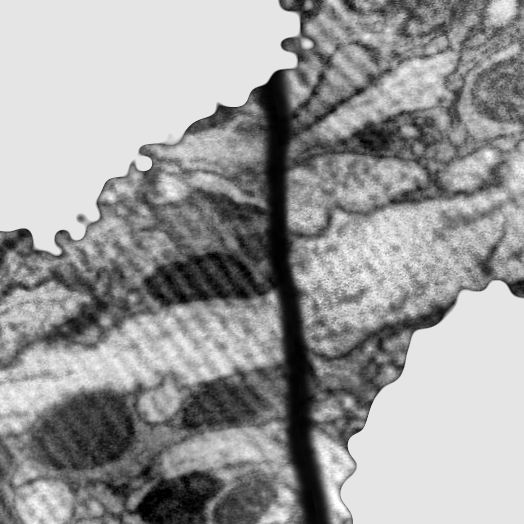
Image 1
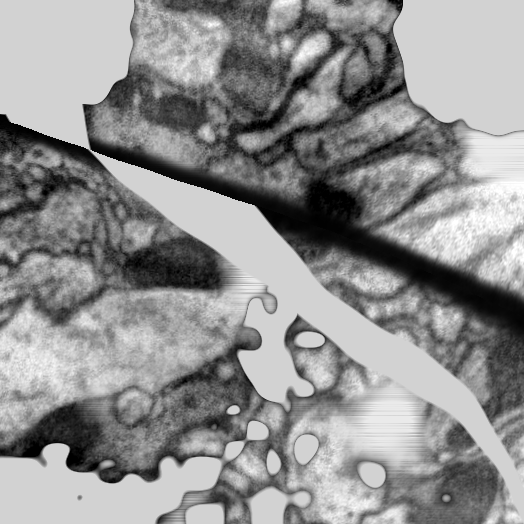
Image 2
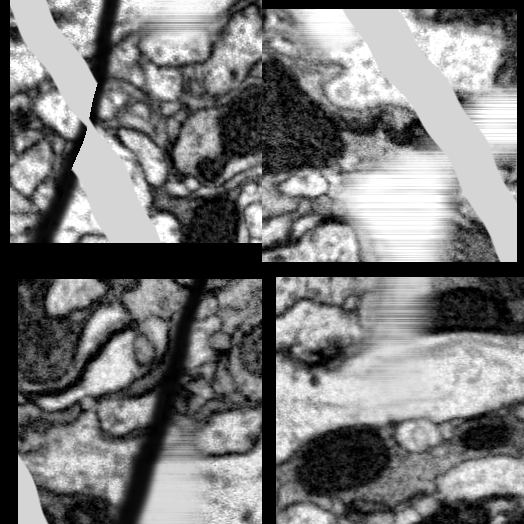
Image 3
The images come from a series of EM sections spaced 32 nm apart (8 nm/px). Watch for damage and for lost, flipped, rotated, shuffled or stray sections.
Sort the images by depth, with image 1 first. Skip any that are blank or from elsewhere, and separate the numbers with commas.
1, 3, 2

